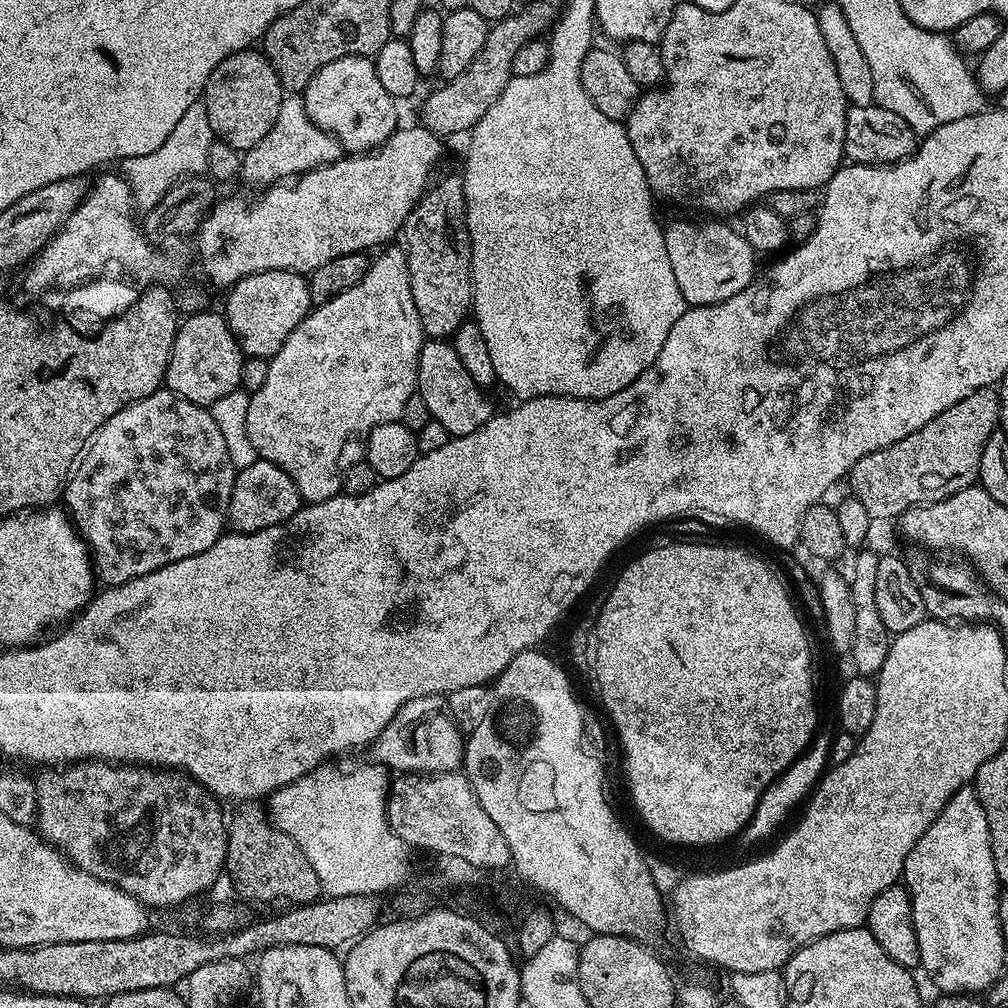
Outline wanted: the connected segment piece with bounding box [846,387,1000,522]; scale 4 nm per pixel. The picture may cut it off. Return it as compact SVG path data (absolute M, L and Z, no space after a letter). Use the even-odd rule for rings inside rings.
M995 387L974 390L962 402L954 402L950 410L942 410L938 418L930 418L922 430L914 430L914 434L906 434L902 442L894 442L894 446L886 446L882 450L874 450L874 454L866 454L852 467L846 477L851 495L866 506L873 521L898 518L907 508L916 508L920 504L938 502L942 498L950 498L963 488L973 487L978 480L978 462L982 462L982 450L990 438L998 430L1000 422L1000 394Z

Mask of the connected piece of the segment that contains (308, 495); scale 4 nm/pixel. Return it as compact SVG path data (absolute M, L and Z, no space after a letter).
M392 247L384 250L389 250L389 252L381 251L379 253L381 256L369 263L368 272L362 278L362 282L358 282L358 286L350 286L350 290L331 296L324 304L315 305L308 317L302 322L298 322L298 326L292 331L290 338L286 338L286 342L282 342L280 349L268 360L266 382L262 382L262 386L258 386L258 390L250 395L250 410L246 410L246 434L250 434L250 442L254 442L256 455L259 459L274 462L274 466L282 466L282 470L286 470L286 474L290 474L290 478L294 478L294 486L298 486L301 501L317 504L341 495L344 475L355 464L361 463L365 459L370 434L380 424L397 423L402 409L406 406L406 398L410 398L418 391L416 371L418 370L420 347L423 346L426 337L420 325L418 310L414 306L414 298L410 294L408 259L404 257L403 247Z

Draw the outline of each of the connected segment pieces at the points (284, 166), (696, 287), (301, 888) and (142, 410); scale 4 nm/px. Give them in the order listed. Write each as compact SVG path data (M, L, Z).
M285 95L282 110L278 110L278 119L266 138L258 142L258 146L247 149L240 161L240 176L248 184L279 184L289 178L295 178L302 172L309 172L315 168L326 166L330 162L339 160L342 155L340 143L332 133L322 130L306 114L303 95Z
M676 220L664 231L666 254L674 269L674 278L687 305L720 304L726 298L738 294L755 279L757 253L744 236L735 228L720 220L694 222Z
M244 802L233 816L228 829L228 853L224 859L226 876L232 879L232 888L244 900L260 904L263 900L276 900L285 896L293 905L315 904L321 899L322 889L314 866L306 862L306 854L298 850L294 838L290 838L272 823L265 805L260 802Z
M161 390L118 410L118 414L111 416L85 447L74 471L68 477L66 491L62 496L68 515L71 516L73 524L76 525L88 546L97 581L104 586L125 584L142 574L150 574L162 566L170 566L174 562L182 562L182 558L190 558L194 554L202 554L210 550L210 546L214 546L214 542L218 542L218 538L225 535L230 494L234 490L237 471L234 462L230 462L230 453L226 451L226 441L218 430L218 422L214 422L212 413L207 407L186 402L186 398L178 394Z

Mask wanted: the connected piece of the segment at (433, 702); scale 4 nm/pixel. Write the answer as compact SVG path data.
M419 696L413 700L408 700L390 718L390 726L378 734L376 743L371 745L371 759L387 766L396 774L435 774L438 772L454 772L463 765L465 737L462 735L456 722L446 711L446 700L444 696Z

